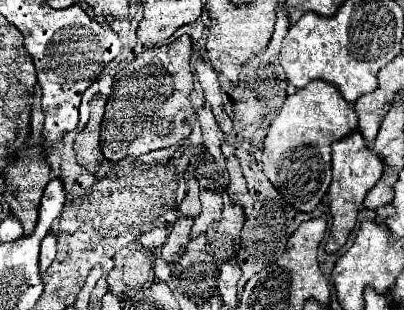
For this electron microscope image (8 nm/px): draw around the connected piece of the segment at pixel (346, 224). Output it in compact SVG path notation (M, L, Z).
M357 130L347 134L347 138L333 142L331 148L333 148L333 180L329 186L329 208L333 216L333 234L331 234L331 242L327 242L325 246L327 252L339 250L347 242L347 236L357 222L357 212L361 210L367 192L377 184L377 180L383 174L383 164L379 154L375 154L365 144L363 136Z

